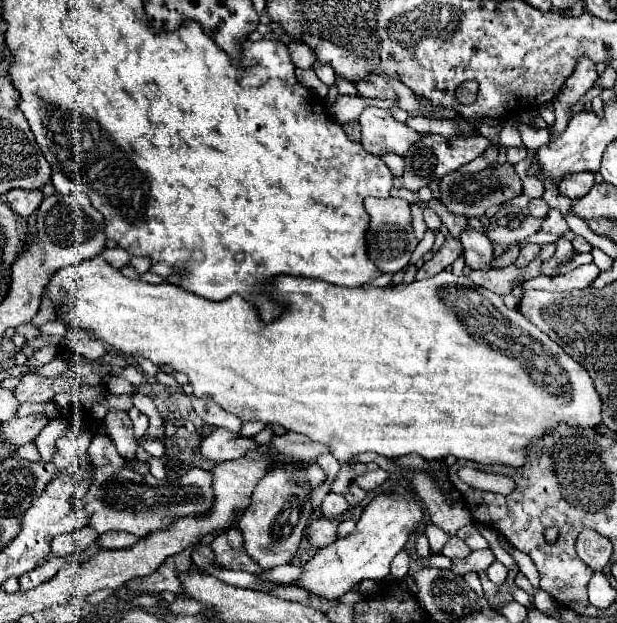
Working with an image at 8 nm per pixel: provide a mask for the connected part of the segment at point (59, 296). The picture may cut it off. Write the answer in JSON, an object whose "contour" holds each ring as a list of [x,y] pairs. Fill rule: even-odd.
{"contour":[[[100,255],[80,261],[76,265],[58,269],[52,273],[50,283],[46,285],[44,297],[52,301],[52,307],[56,311],[56,319],[62,321],[66,327],[82,327],[86,331],[92,331],[94,337],[104,341],[106,345],[112,345],[124,355],[140,355],[144,359],[150,359],[158,367],[172,367],[174,371],[184,373],[190,383],[194,383],[194,395],[198,397],[210,397],[214,399],[222,409],[228,413],[234,413],[242,421],[264,421],[264,423],[278,423],[286,427],[288,431],[302,433],[308,439],[324,445],[330,449],[330,453],[338,459],[340,471],[331,485],[331,492],[342,494],[350,507],[357,507],[361,501],[349,493],[350,478],[353,467],[350,459],[354,453],[366,453],[374,451],[384,457],[400,457],[408,453],[418,453],[424,459],[444,459],[448,455],[454,455],[458,459],[470,459],[482,465],[488,463],[504,463],[512,467],[520,467],[524,463],[524,447],[532,441],[548,433],[556,427],[556,423],[564,421],[574,427],[598,427],[600,421],[600,397],[594,389],[594,383],[586,369],[576,363],[560,345],[556,345],[546,333],[542,333],[536,325],[532,325],[518,309],[508,309],[502,299],[496,293],[490,293],[488,289],[474,285],[468,277],[456,277],[452,271],[440,271],[438,275],[422,281],[412,281],[408,285],[396,285],[396,287],[338,287],[330,285],[326,281],[318,279],[304,279],[304,277],[292,277],[292,275],[278,275],[272,281],[266,281],[262,285],[266,295],[282,307],[282,315],[274,317],[274,321],[264,323],[260,319],[258,309],[246,301],[240,295],[232,295],[224,301],[208,301],[196,297],[196,293],[188,293],[186,289],[180,289],[172,283],[146,283],[140,279],[128,279],[124,277],[116,267],[108,265]],[[528,367],[534,367],[534,373],[528,373]]]}

